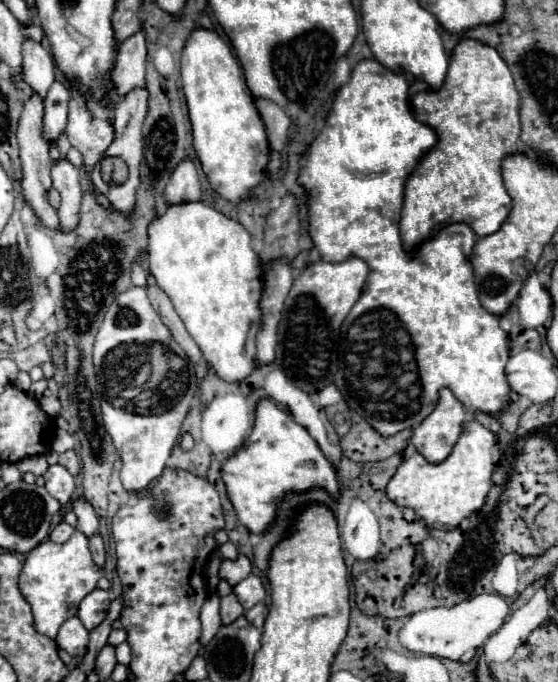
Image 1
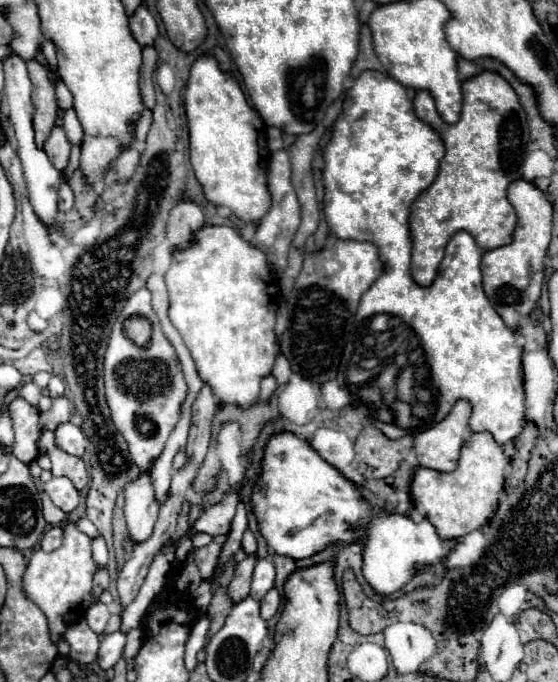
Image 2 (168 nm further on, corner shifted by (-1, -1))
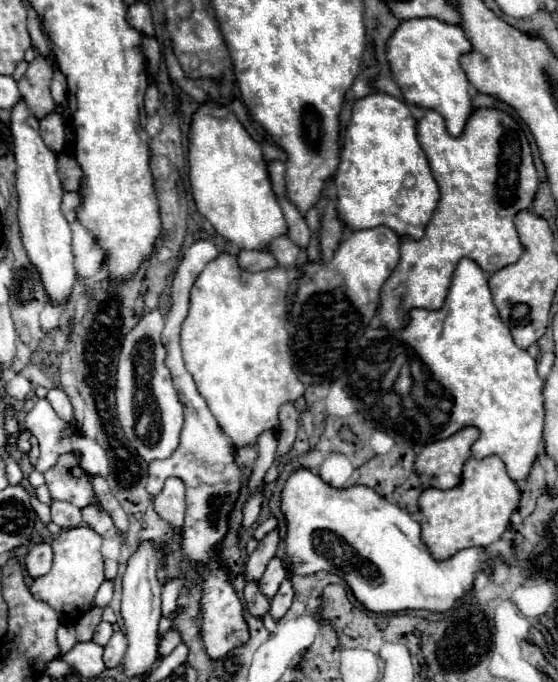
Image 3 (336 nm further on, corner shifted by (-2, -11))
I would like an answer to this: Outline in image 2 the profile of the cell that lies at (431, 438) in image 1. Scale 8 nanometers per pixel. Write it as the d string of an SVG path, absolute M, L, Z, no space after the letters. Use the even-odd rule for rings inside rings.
M461 399L441 423L415 437L415 453L421 467L441 473L449 473L457 467L459 449L467 435L469 417L471 405Z

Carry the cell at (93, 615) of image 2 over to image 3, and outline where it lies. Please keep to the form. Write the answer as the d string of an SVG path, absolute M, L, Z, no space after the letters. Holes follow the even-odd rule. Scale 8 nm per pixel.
M102 621L100 625L98 625L98 629L96 629L96 633L94 633L94 641L98 643L98 645L106 645L108 641L110 641L110 637L112 637L112 625L108 623L108 621Z

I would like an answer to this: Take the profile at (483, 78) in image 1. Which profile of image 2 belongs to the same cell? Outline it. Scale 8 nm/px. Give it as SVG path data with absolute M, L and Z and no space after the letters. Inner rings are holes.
M489 71L463 83L463 111L461 111L461 119L455 125L447 125L439 117L435 109L435 101L429 99L429 93L417 93L413 107L415 107L415 115L423 123L427 123L441 137L445 145L445 155L441 159L439 175L435 183L419 195L419 199L413 203L411 209L411 235L413 235L411 277L421 287L429 287L437 275L439 263L443 261L445 245L457 231L471 233L483 251L491 251L509 245L513 241L517 217L513 205L507 201L507 187L511 181L521 179L521 163L529 141L529 129L527 129L525 113L511 85L497 73L489 73Z

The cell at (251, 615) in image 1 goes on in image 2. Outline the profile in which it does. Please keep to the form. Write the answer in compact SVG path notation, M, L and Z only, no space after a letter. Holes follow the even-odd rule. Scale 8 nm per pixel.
M271 589L271 591L261 599L261 617L263 617L265 621L273 619L275 613L277 613L277 609L279 609L279 605L281 605L281 595L279 595L277 589Z

